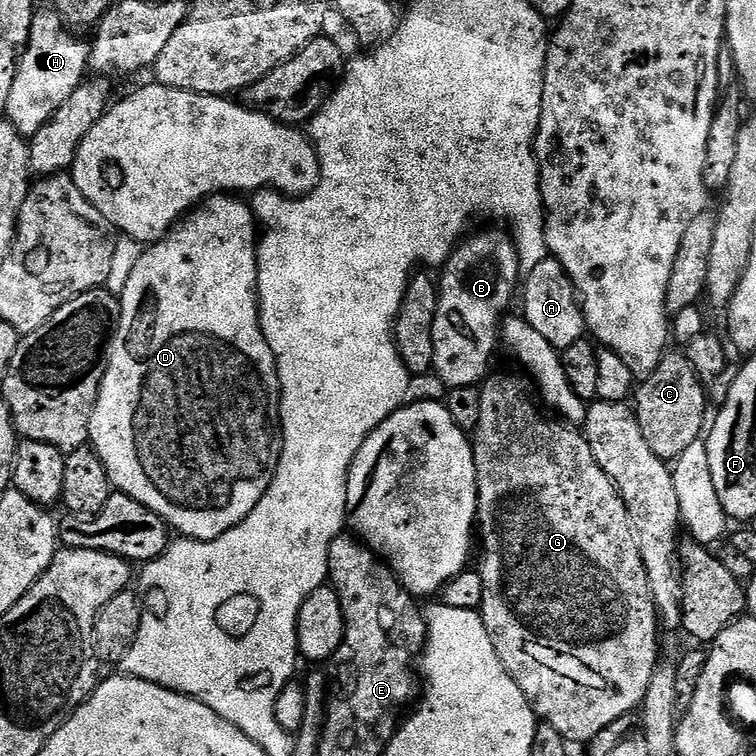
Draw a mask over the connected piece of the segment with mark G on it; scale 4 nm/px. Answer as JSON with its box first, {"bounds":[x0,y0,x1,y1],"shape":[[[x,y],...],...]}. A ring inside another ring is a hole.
{"bounds":[471,374,662,746],"shape":[[[492,374],[483,381],[480,388],[482,414],[478,414],[478,426],[471,437],[476,467],[476,524],[479,543],[480,540],[484,543],[484,553],[481,554],[478,565],[482,578],[482,602],[478,611],[486,626],[486,634],[490,634],[490,642],[494,642],[494,650],[502,666],[508,671],[510,678],[518,682],[533,712],[543,723],[554,726],[554,730],[562,734],[565,742],[584,746],[594,738],[594,734],[606,730],[610,722],[635,713],[643,704],[650,678],[654,676],[656,661],[660,659],[662,629],[650,594],[646,566],[642,566],[642,550],[638,550],[636,532],[632,529],[628,511],[614,482],[605,474],[602,466],[598,466],[583,431],[559,418],[543,416],[536,409],[537,401],[528,397],[534,392],[529,377],[519,375]]]}

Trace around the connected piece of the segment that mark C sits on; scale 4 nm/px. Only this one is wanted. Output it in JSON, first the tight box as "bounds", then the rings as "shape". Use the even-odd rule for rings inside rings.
{"bounds":[634,350,706,462],"shape":[[[675,350],[664,355],[656,369],[639,381],[634,392],[635,400],[634,411],[640,423],[642,438],[650,442],[650,450],[654,450],[658,458],[665,462],[675,462],[692,442],[701,439],[706,428],[706,388],[694,366],[690,366],[687,355],[680,353],[679,356]]]}

